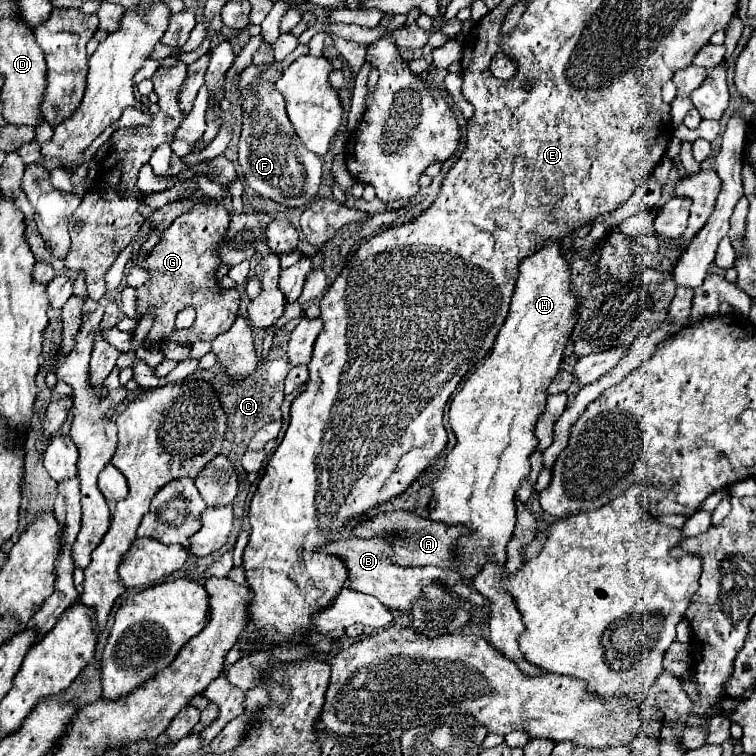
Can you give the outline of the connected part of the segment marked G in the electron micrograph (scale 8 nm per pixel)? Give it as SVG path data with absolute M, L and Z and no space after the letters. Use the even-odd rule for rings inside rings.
M195 203L189 213L179 215L169 229L163 231L163 239L153 251L147 253L141 267L151 273L151 279L135 289L137 297L137 313L155 313L153 327L147 335L151 343L175 341L175 343L195 343L195 341L213 341L217 335L231 329L233 321L239 315L239 291L223 289L219 279L215 277L221 257L219 243L223 241L229 225L229 211L223 205L203 205ZM193 307L197 311L197 319L193 327L179 331L175 327L175 317L181 309Z

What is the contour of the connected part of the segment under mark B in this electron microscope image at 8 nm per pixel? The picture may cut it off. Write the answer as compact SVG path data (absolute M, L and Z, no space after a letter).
M337 537L331 543L323 545L321 553L337 555L345 563L347 575L349 575L349 589L355 589L359 593L367 593L367 595L377 597L387 609L409 611L413 603L423 601L423 587L425 585L437 581L437 583L443 583L447 587L451 587L461 579L459 573L455 573L451 569L441 569L441 567L433 567L433 565L401 567L401 565L391 563L391 559L389 559L389 553L391 553L389 541L379 539L379 537L367 539L367 541L361 541L361 539L355 539L355 537L351 537L351 539Z

